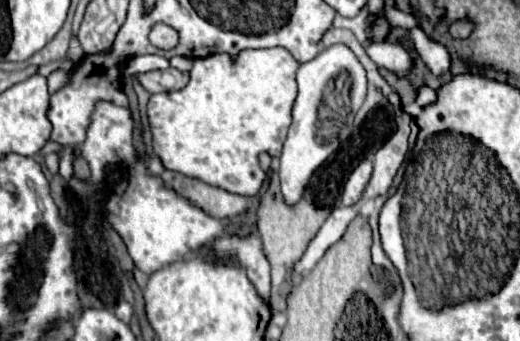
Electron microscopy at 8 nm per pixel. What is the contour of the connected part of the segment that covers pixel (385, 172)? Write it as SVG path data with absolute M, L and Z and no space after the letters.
M403 114L403 124L375 154L373 176L371 176L367 190L363 192L362 200L367 201L369 198L379 196L379 194L387 194L389 186L393 184L393 178L409 152L409 132L411 132L409 120L411 120L411 116Z

